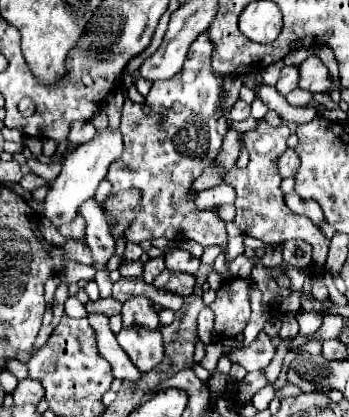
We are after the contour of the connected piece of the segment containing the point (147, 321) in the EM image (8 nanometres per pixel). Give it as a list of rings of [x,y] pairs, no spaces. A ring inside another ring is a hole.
[[[134,296],[128,302],[124,302],[122,318],[124,318],[124,326],[130,326],[130,324],[142,324],[146,328],[160,326],[158,310],[154,308],[154,302],[146,296]]]

